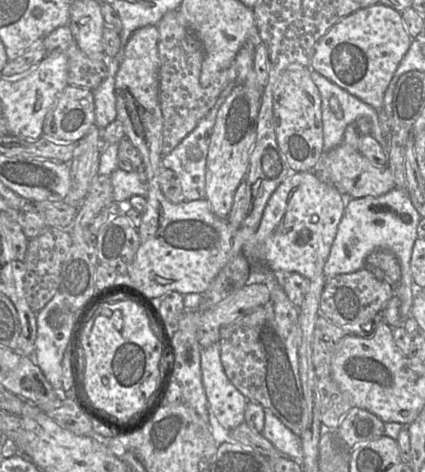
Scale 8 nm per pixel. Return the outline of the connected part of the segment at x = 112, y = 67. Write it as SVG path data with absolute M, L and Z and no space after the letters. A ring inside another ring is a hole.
M121 40L119 52L113 58L108 58L108 75L104 81L93 90L95 104L95 125L106 128L117 117L115 82L116 74L124 59L126 40Z

